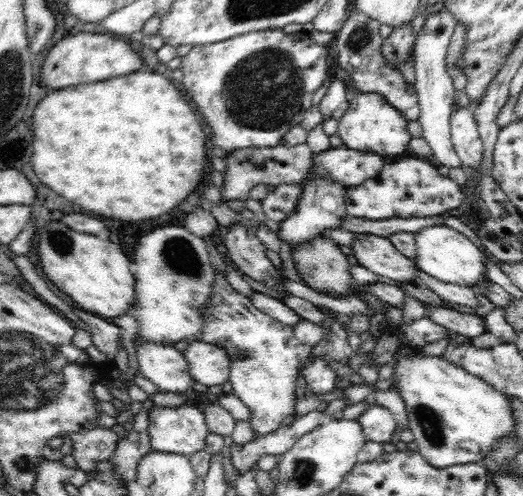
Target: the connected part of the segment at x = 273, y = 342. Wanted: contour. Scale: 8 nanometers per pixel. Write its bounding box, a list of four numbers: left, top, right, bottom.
[187,273,311,439]

